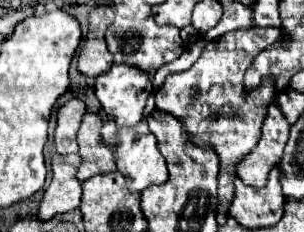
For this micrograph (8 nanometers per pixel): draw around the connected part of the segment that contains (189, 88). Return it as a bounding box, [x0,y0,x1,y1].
[155,29,279,169]

